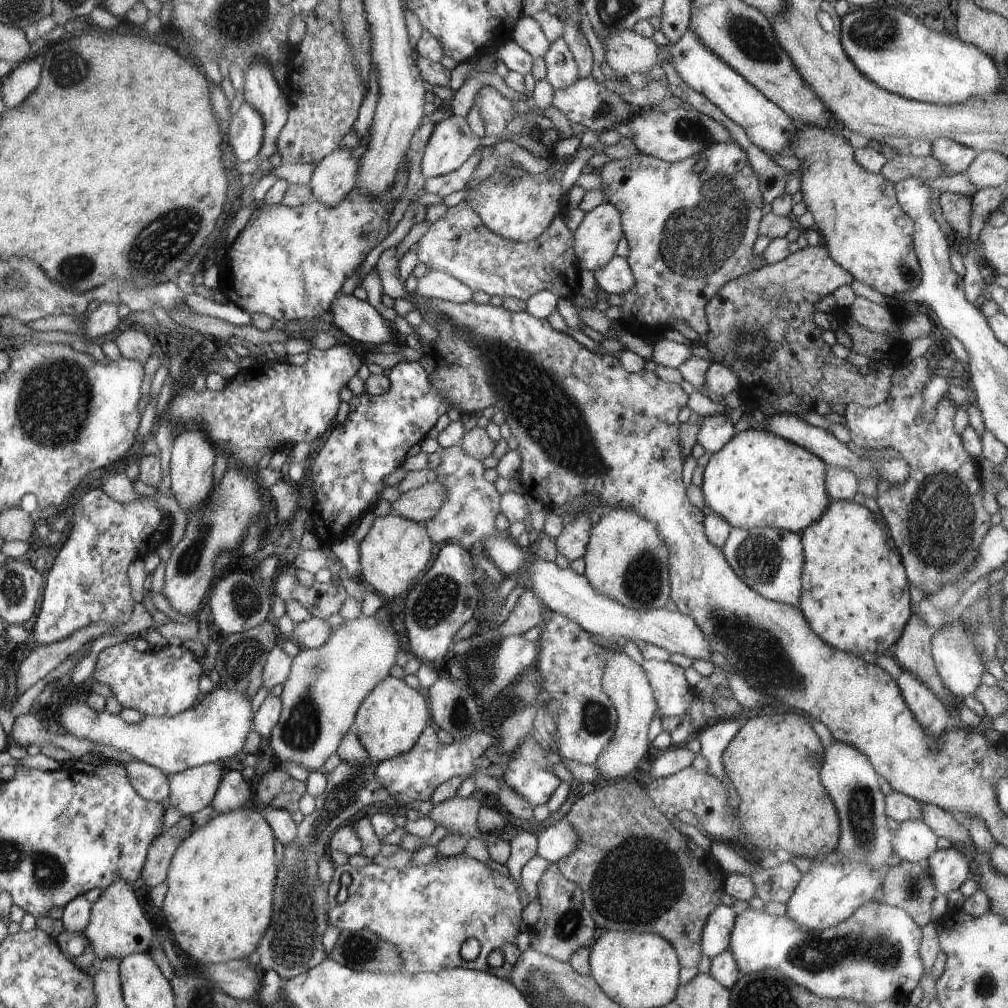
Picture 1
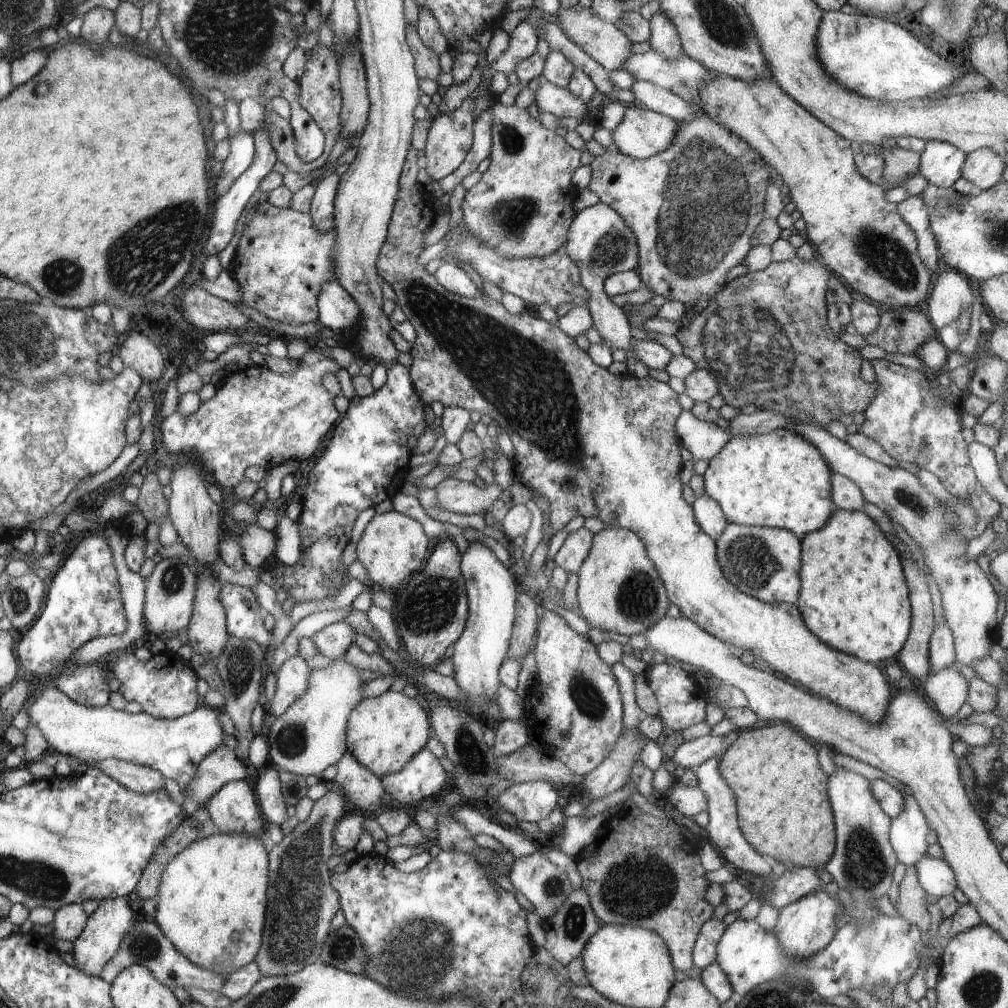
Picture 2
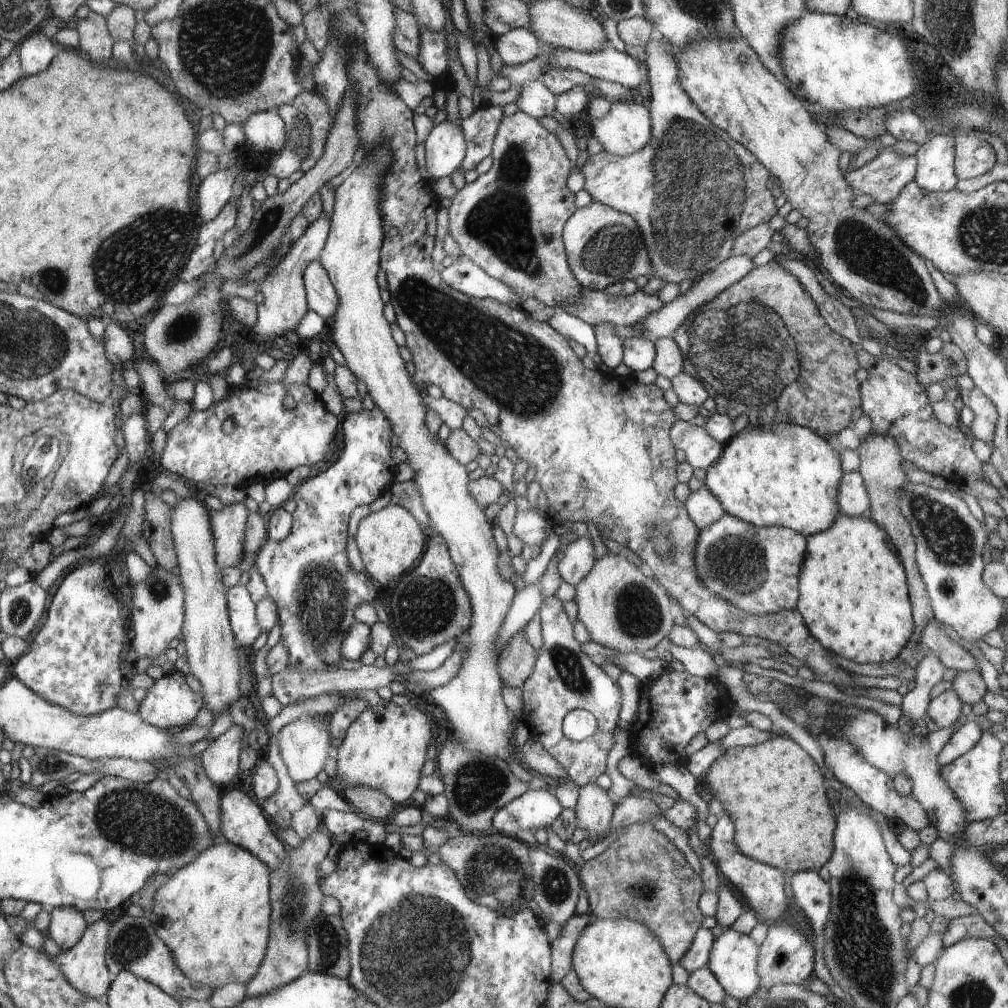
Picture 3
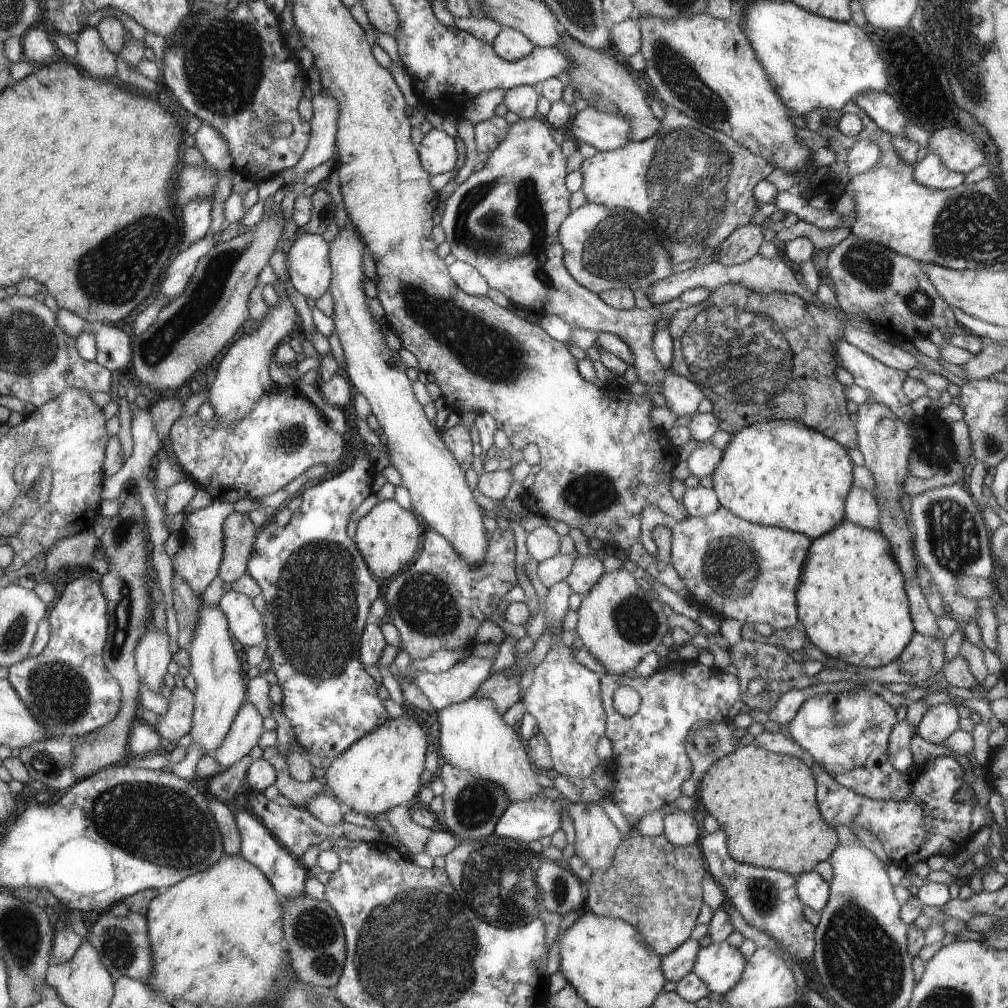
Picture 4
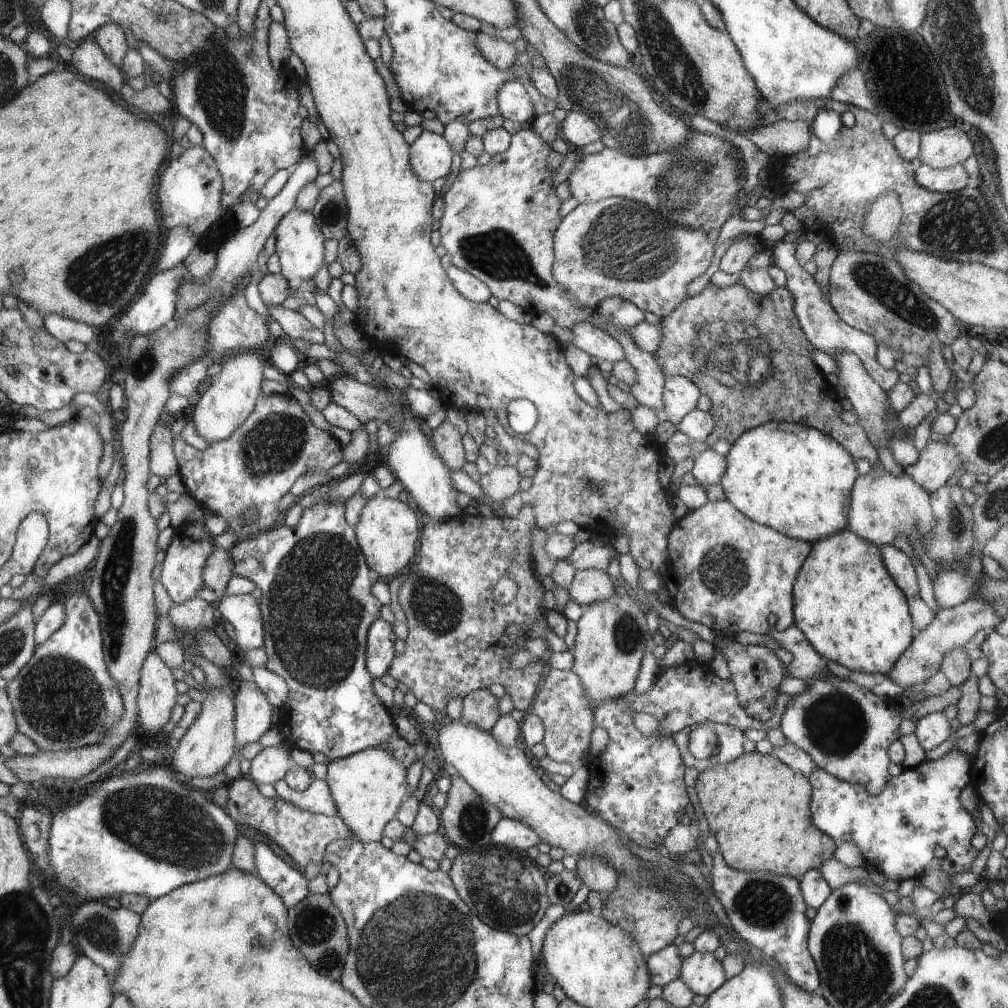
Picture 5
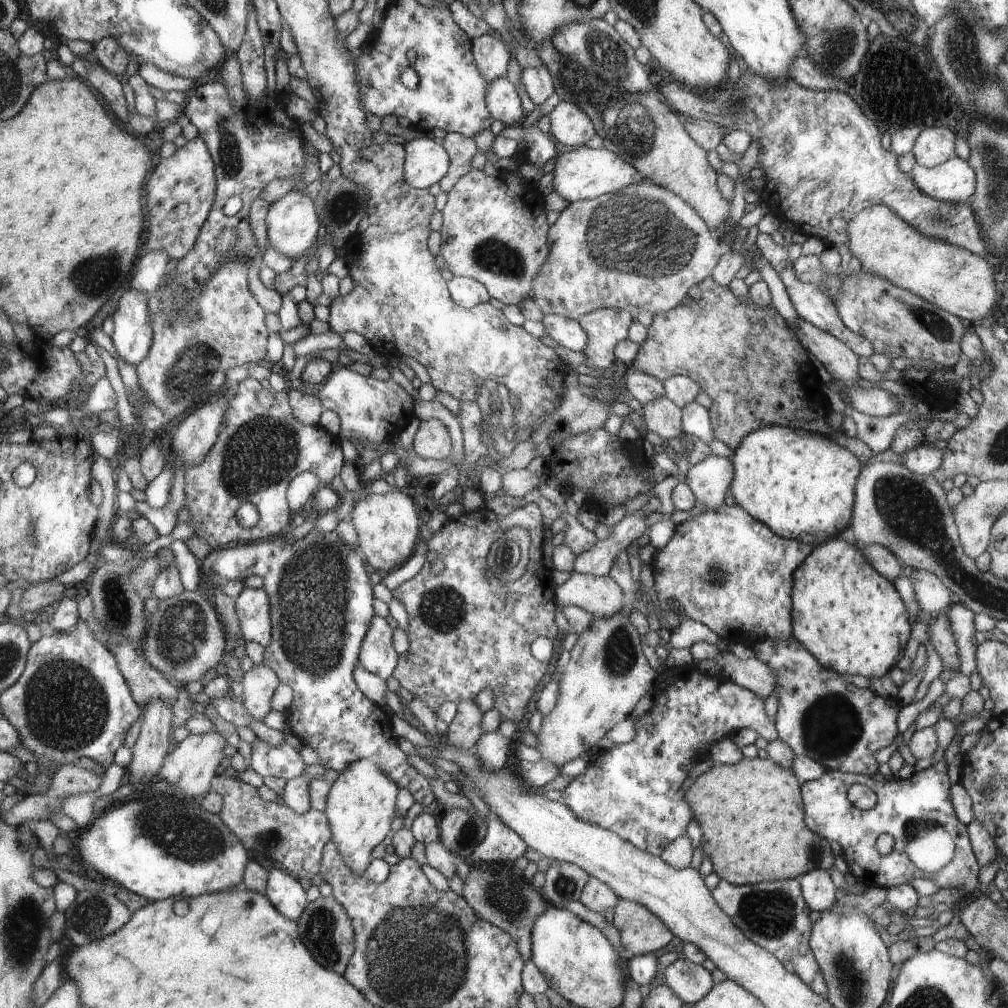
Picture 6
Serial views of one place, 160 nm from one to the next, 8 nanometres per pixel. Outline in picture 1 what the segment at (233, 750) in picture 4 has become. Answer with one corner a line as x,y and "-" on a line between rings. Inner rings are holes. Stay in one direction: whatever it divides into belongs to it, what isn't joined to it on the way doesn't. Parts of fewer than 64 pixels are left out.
205,763
184,772
168,774
169,798
171,806
182,816
200,812
211,805
224,772
230,764

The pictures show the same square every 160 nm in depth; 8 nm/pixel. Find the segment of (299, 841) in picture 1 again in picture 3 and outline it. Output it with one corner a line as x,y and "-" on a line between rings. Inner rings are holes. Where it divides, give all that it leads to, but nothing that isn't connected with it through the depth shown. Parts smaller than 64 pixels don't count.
323,824
310,835
301,848
291,848
289,858
272,872
270,896
272,898
271,936
265,960
258,974
246,985
246,997
264,997
275,989
296,981
309,968
309,949
305,939
305,930
309,929
310,922
321,912
322,901
326,893
322,892
321,884
324,874
319,864
330,850
332,836

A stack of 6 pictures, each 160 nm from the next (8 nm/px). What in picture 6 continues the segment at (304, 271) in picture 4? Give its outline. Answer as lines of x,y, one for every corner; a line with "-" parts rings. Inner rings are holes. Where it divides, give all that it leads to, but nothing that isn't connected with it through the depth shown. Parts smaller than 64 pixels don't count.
294,187
278,201
269,204
266,216
267,238
275,250
292,260
303,257
307,250
318,242
318,214
314,208
312,197
302,189

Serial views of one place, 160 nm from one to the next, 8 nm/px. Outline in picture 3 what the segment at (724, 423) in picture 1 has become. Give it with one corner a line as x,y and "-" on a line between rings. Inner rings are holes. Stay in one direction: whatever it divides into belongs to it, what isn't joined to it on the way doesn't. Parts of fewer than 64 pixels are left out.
676,420
669,433
675,450
685,452
685,462
694,470
706,470
722,454
724,444
706,434
703,427
692,428
690,422

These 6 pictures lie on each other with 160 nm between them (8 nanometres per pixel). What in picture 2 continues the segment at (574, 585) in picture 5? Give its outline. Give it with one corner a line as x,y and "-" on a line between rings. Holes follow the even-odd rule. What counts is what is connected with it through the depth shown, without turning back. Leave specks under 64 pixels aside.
586,527
569,532
564,543
554,556
556,567
563,568
568,574
580,570
592,548
593,534

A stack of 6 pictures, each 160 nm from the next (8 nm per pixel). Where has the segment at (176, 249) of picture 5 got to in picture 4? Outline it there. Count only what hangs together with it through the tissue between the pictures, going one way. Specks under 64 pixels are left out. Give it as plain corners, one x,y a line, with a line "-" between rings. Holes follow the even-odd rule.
212,199
190,201
188,205
181,208
183,213
182,250
206,236
212,220
211,208

